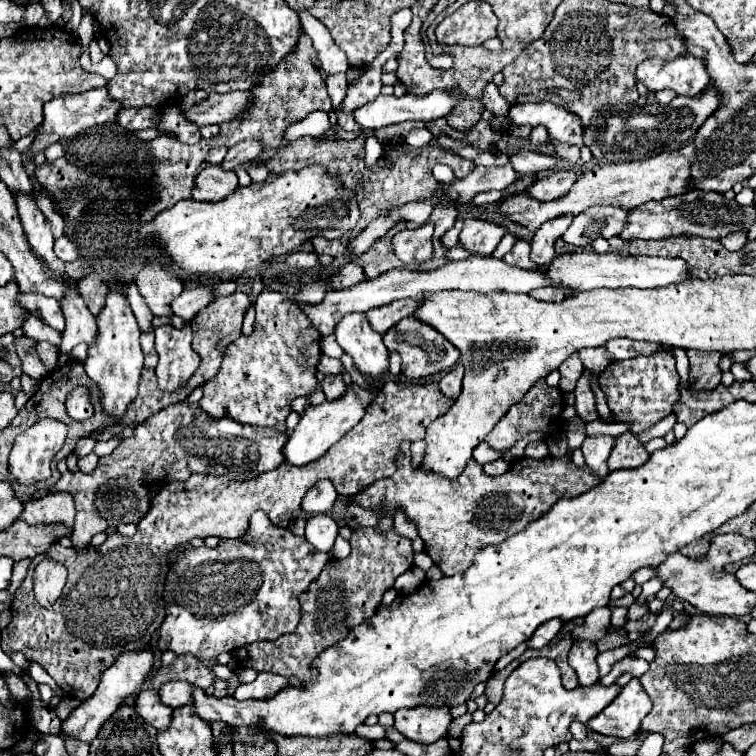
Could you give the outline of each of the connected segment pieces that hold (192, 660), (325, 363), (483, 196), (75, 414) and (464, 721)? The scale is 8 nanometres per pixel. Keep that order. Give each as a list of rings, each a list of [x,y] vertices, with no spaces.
[[[177,656],[171,666],[161,666],[157,674],[151,678],[153,688],[157,690],[165,680],[187,680],[199,684],[203,690],[209,688],[215,680],[213,672],[209,670],[207,664],[197,660],[195,656]]]
[[[321,356],[321,362],[319,362],[319,366],[317,368],[321,368],[321,374],[343,374],[345,370],[343,370],[343,362],[341,360],[337,360],[337,358],[329,358],[329,356]]]
[[[489,190],[489,192],[479,192],[471,198],[471,206],[483,206],[483,204],[491,204],[491,202],[499,202],[505,194],[497,192],[497,190]]]
[[[75,388],[67,398],[67,412],[75,420],[85,420],[93,414],[93,406],[89,402],[89,392],[85,388]]]
[[[468,712],[453,719],[449,727],[450,737],[460,738],[462,736],[463,728],[470,722],[472,722],[472,715]]]

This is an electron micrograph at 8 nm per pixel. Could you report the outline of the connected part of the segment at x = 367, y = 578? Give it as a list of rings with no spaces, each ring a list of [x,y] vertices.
[[[355,530],[349,542],[353,548],[351,554],[345,560],[329,560],[317,580],[301,594],[301,620],[297,630],[273,642],[257,642],[249,644],[249,648],[239,648],[237,656],[241,666],[297,678],[299,682],[315,680],[319,670],[313,668],[313,660],[325,648],[341,642],[357,624],[373,616],[383,594],[393,586],[393,580],[413,566],[415,552],[411,540],[397,536],[393,530],[381,536],[369,536],[363,534],[363,530]]]

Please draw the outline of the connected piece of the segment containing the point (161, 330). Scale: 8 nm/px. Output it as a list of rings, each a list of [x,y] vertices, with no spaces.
[[[189,324],[181,330],[173,326],[159,326],[153,334],[159,354],[159,364],[155,368],[159,388],[165,392],[175,392],[187,386],[189,378],[201,364],[199,354],[191,348]]]

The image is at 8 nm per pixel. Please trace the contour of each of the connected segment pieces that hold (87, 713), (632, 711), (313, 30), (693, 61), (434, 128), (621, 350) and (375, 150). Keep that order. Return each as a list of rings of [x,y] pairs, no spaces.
[[[149,646],[143,648],[143,650],[139,650],[139,652],[123,652],[123,654],[101,674],[101,682],[99,682],[97,692],[95,692],[89,700],[85,700],[83,704],[79,704],[79,706],[71,712],[71,716],[63,722],[61,730],[63,730],[63,732],[69,732],[71,736],[77,736],[79,740],[91,742],[91,740],[97,736],[101,724],[105,724],[105,720],[107,720],[129,696],[133,696],[135,692],[141,690],[141,686],[145,684],[147,676],[151,674],[151,670],[153,670],[153,650],[151,650]]]
[[[633,678],[615,700],[605,706],[595,718],[587,722],[587,728],[615,738],[631,738],[637,734],[641,720],[651,712],[651,698],[637,678]]]
[[[307,10],[299,12],[299,18],[301,18],[301,24],[303,24],[303,30],[309,34],[309,38],[313,40],[313,46],[319,54],[319,60],[325,68],[325,72],[329,76],[333,74],[339,74],[339,72],[347,72],[349,64],[347,64],[347,58],[345,54],[335,46],[329,30],[317,22],[313,16],[309,16]]]
[[[693,56],[673,60],[673,64],[661,64],[661,60],[647,60],[637,68],[637,78],[651,90],[675,90],[679,96],[695,96],[709,82],[705,64]]]
[[[441,118],[441,120],[433,120],[433,122],[429,124],[429,130],[431,130],[433,136],[437,136],[439,132],[445,132],[447,136],[453,136],[453,132],[455,132],[455,128],[449,128],[449,124],[447,124],[445,118]]]
[[[617,338],[617,340],[609,340],[605,344],[605,350],[617,360],[617,358],[633,358],[637,354],[645,354],[645,352],[657,352],[661,348],[661,344],[645,344],[645,342],[635,342],[629,338]]]
[[[371,135],[366,139],[365,150],[365,166],[372,168],[383,155],[383,145],[376,136]]]

